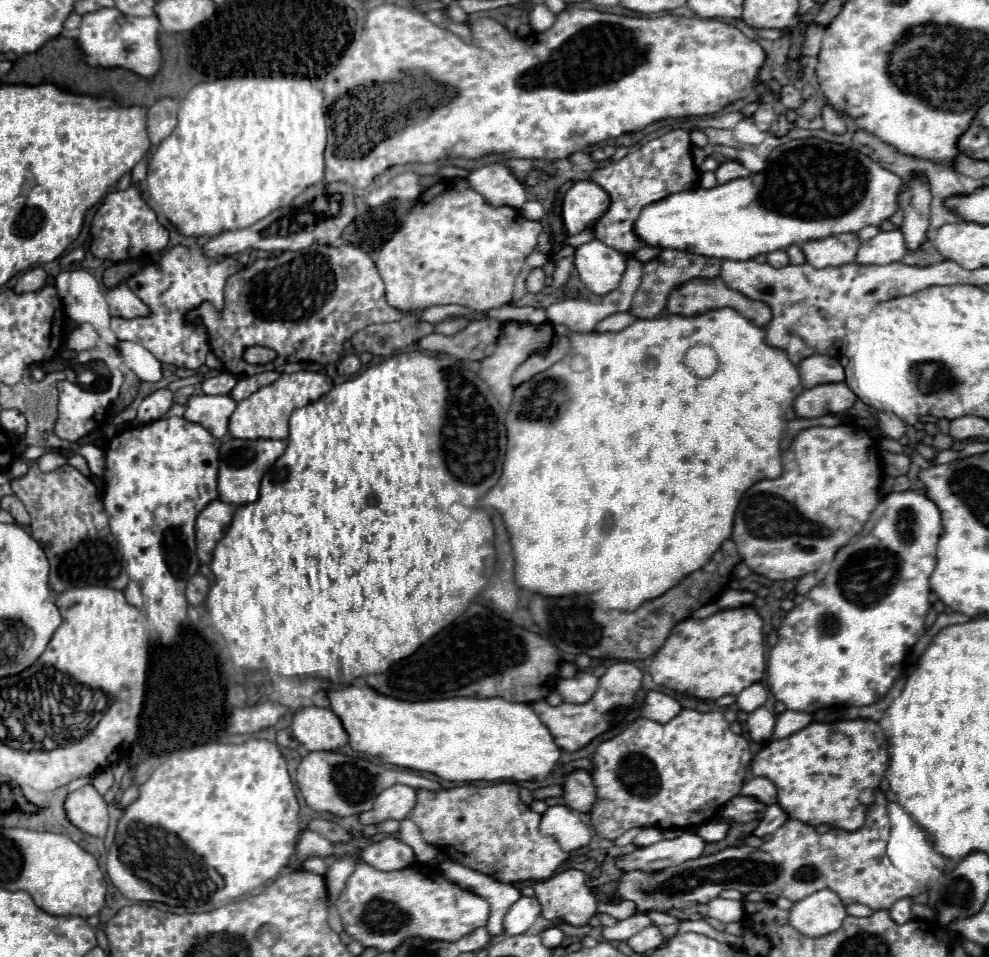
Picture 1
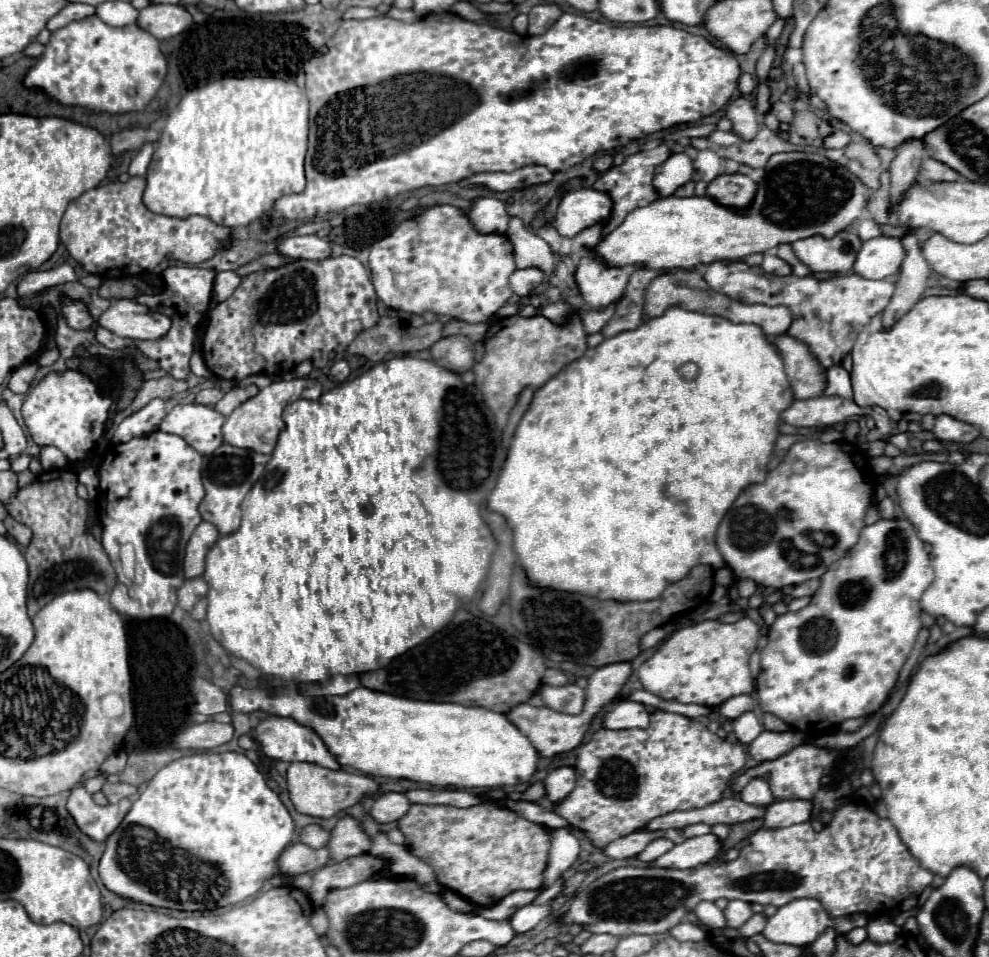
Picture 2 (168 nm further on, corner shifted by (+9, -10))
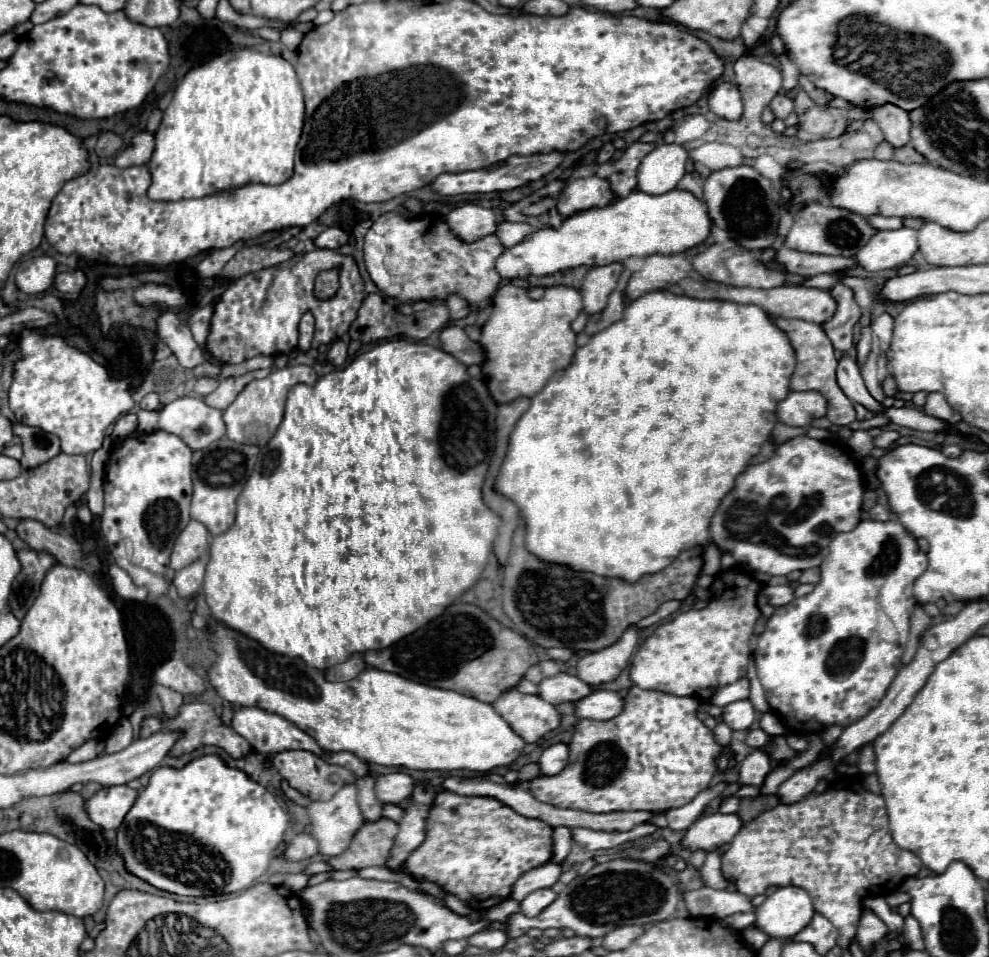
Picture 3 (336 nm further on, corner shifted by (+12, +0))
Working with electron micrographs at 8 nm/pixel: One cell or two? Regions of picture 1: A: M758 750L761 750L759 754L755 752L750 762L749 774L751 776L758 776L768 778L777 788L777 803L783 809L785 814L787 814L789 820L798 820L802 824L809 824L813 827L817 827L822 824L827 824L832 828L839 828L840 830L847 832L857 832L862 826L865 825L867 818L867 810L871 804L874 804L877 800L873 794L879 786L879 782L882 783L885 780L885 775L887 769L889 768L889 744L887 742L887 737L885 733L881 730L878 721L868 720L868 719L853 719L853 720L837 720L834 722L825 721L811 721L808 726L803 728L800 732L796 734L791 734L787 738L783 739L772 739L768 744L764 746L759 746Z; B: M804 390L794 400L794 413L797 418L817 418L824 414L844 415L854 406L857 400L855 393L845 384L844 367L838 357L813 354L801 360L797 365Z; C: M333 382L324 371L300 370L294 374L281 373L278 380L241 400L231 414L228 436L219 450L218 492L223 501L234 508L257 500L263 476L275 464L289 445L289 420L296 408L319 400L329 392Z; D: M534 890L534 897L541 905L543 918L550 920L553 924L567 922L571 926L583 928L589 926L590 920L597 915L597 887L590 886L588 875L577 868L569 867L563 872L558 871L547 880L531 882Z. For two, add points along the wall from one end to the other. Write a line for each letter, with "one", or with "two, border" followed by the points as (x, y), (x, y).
A: one
B: two, border (843, 381), (818, 383), (804, 389)
C: two, border (228, 436), (241, 439), (269, 438), (287, 440)
D: one

